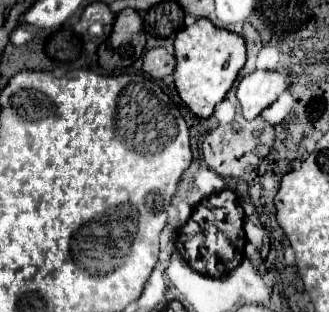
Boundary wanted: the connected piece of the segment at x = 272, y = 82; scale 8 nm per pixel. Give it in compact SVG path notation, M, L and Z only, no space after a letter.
M254 70L238 84L238 100L246 120L256 118L288 88L288 74L280 70Z

